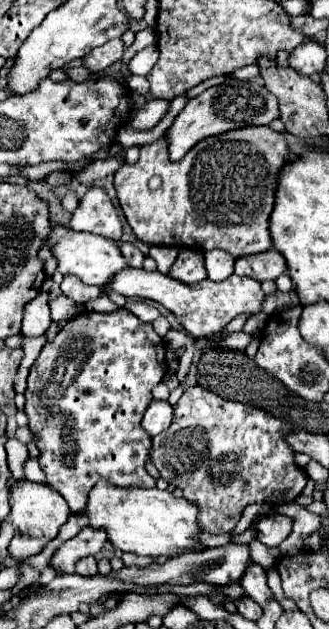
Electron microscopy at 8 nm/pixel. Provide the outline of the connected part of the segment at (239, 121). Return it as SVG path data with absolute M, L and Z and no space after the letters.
M256 75L248 81L230 79L218 87L210 87L204 93L200 93L198 97L190 99L164 137L168 139L170 159L180 161L204 137L226 133L232 129L248 127L248 125L268 125L274 119L278 119L278 101L264 87L264 81L260 75Z

